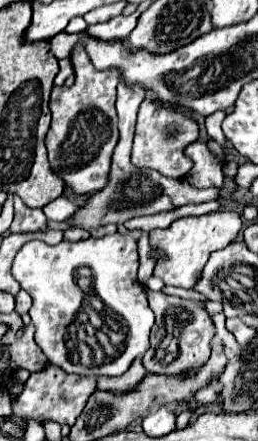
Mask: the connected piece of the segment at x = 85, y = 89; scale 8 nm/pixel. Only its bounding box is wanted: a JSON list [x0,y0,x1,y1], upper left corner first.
[45,42,119,194]

